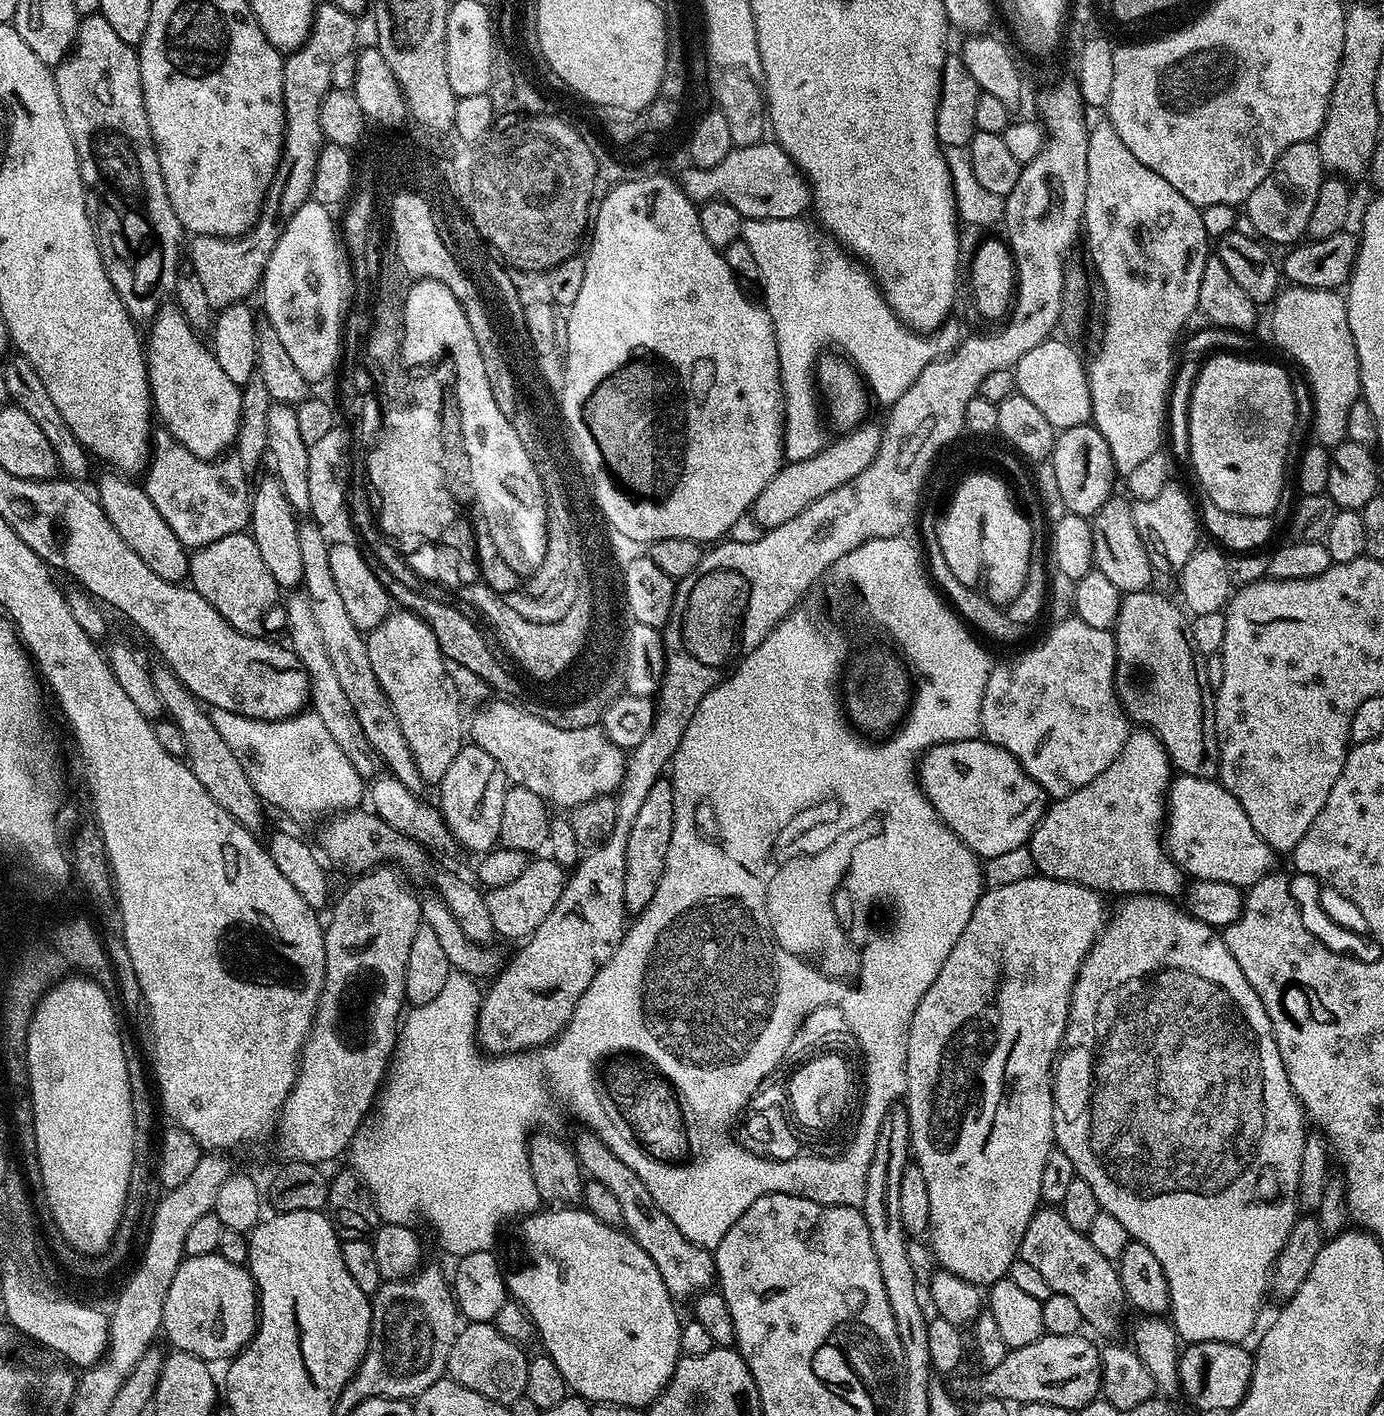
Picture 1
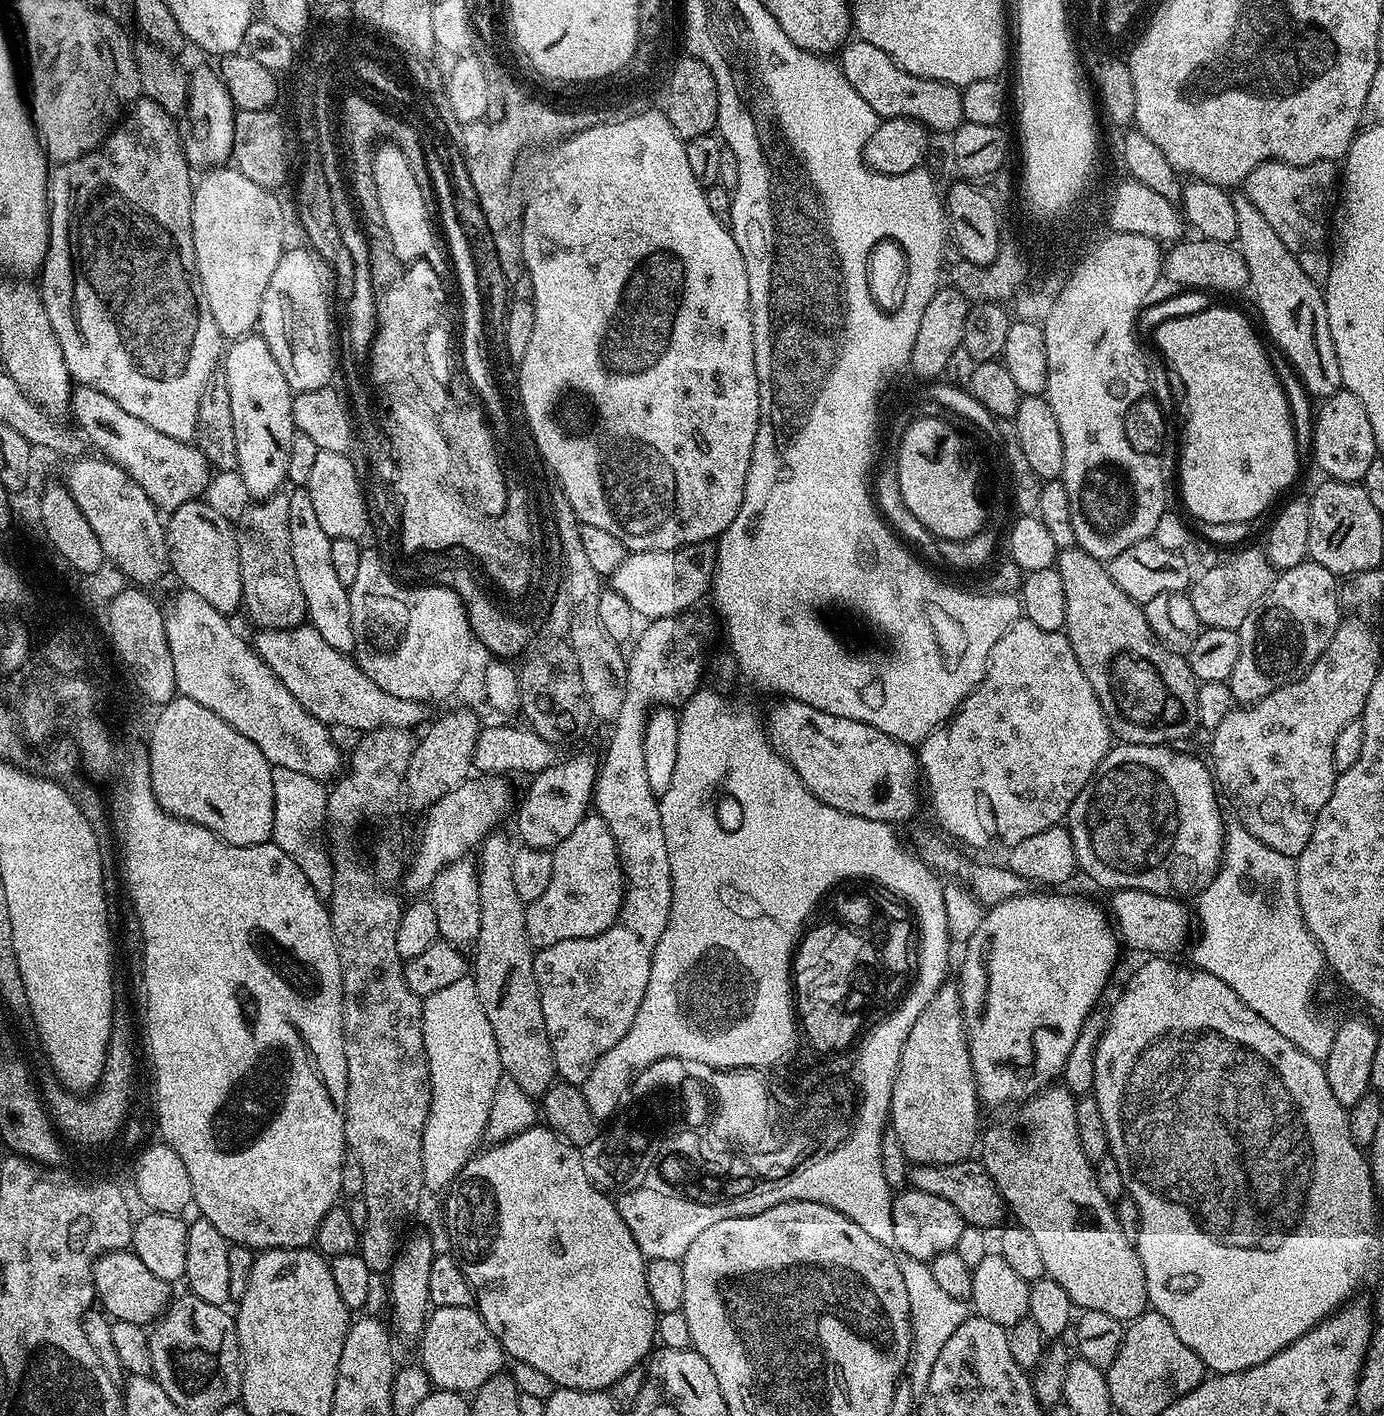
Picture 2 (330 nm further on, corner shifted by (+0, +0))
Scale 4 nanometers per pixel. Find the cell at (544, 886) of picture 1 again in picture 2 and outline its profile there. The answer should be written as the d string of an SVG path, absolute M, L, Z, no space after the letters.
M588 814L578 826L571 830L564 841L551 849L552 869L550 870L550 886L533 904L525 907L526 934L533 949L554 946L554 942L562 942L570 938L594 938L602 934L616 920L620 908L624 904L626 881L624 868L620 865L620 855L614 842L614 834L610 834L610 826L598 814Z

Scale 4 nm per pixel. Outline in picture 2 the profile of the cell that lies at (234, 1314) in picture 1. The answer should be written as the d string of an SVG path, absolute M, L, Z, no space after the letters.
M131 1250L105 1252L103 1256L97 1256L92 1266L92 1284L96 1287L96 1300L99 1307L107 1312L112 1320L134 1322L141 1326L151 1325L167 1308L170 1299L169 1281L150 1274L150 1270L146 1270L142 1258L138 1258Z

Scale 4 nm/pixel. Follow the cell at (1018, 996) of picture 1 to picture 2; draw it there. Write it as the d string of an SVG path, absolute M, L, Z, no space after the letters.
M1029 890L1019 896L1011 896L991 905L981 915L980 925L974 930L972 937L963 945L964 961L960 964L960 980L958 979L960 1010L968 1041L968 1058L972 1064L972 1075L975 1077L976 1095L980 1104L984 1106L987 1104L1008 1106L1013 1102L1027 1100L1029 1096L1035 1096L1041 1088L1049 1087L1055 1081L1052 1079L1055 1076L1057 1079L1063 1073L1070 1046L1076 1041L1085 1020L1089 1019L1088 1010L1095 1004L1096 998L1104 988L1104 983L1108 980L1108 975L1112 972L1112 967L1116 964L1118 936L1109 917L1105 913L1104 917L1092 904L1083 904L1072 896L1055 896L1052 892L1055 891Z

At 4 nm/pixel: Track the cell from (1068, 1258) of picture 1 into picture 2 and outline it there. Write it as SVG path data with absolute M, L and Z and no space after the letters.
M969 1158L949 1164L912 1164L908 1170L906 1184L914 1190L922 1190L922 1194L946 1198L946 1202L950 1202L950 1206L958 1210L965 1225L988 1230L991 1229L991 1224L999 1225L1005 1219L1005 1202L979 1159Z

